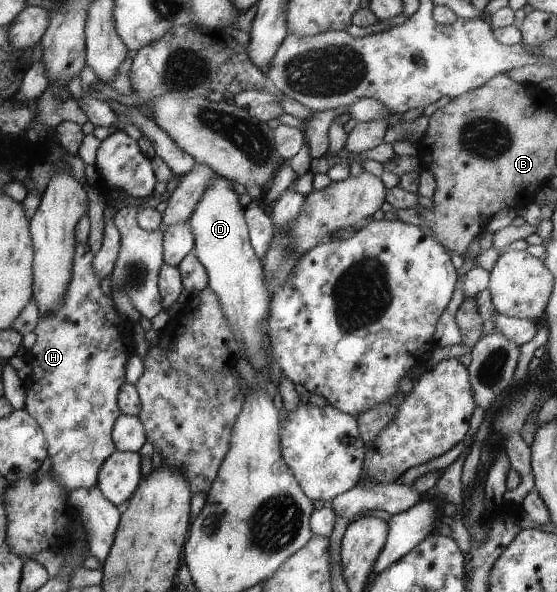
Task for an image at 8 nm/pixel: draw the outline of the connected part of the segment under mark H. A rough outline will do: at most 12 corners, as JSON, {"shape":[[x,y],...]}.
{"shape":[[76,243],[22,356],[66,493],[113,453],[134,323]]}

